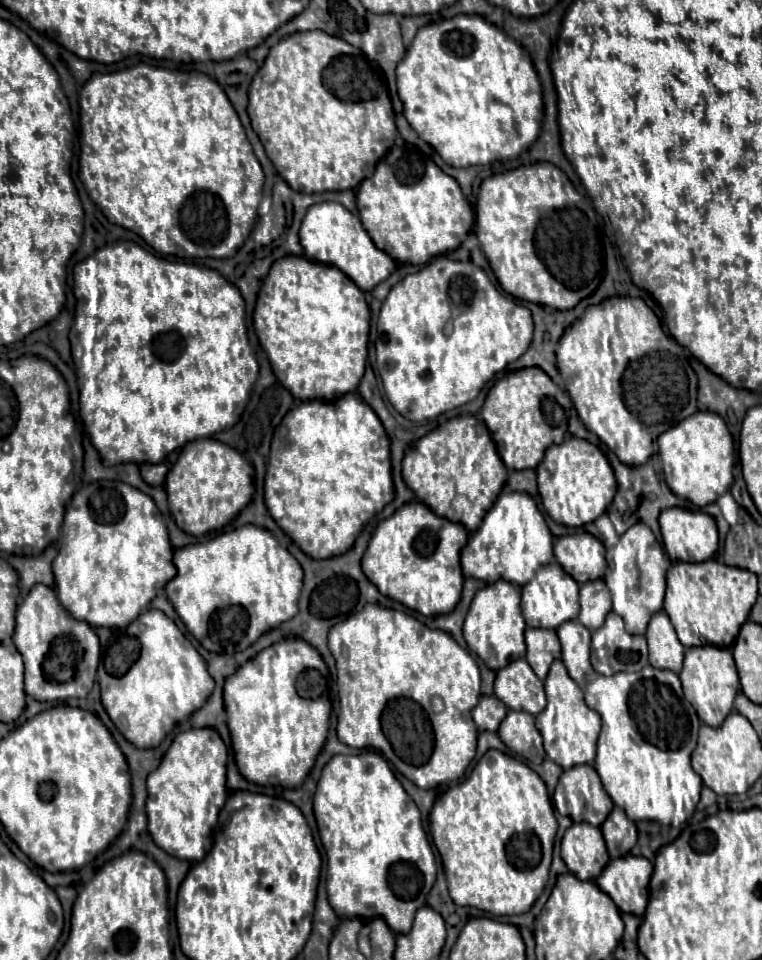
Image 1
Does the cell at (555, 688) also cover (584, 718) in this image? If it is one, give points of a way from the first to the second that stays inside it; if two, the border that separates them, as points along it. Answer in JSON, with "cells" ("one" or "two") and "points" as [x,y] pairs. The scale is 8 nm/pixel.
{"cells":"one","points":[[564,683]]}

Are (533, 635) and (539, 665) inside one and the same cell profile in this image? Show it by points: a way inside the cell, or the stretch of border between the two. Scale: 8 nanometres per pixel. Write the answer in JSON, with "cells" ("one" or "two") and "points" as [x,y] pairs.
{"cells":"one","points":[[532,650]]}

